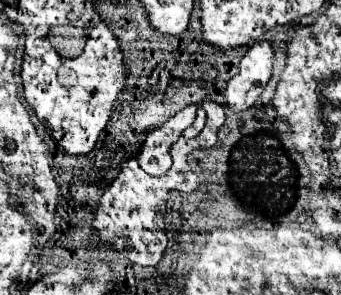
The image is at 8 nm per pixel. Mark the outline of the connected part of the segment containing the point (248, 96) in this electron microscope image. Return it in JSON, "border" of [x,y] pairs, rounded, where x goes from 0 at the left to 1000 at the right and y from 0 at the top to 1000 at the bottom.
{"border":[[[745,142],[716,197],[704,203],[704,237],[674,264],[663,298],[663,353],[686,380],[716,380],[745,359],[768,305],[798,258],[804,169],[792,142]]]}

